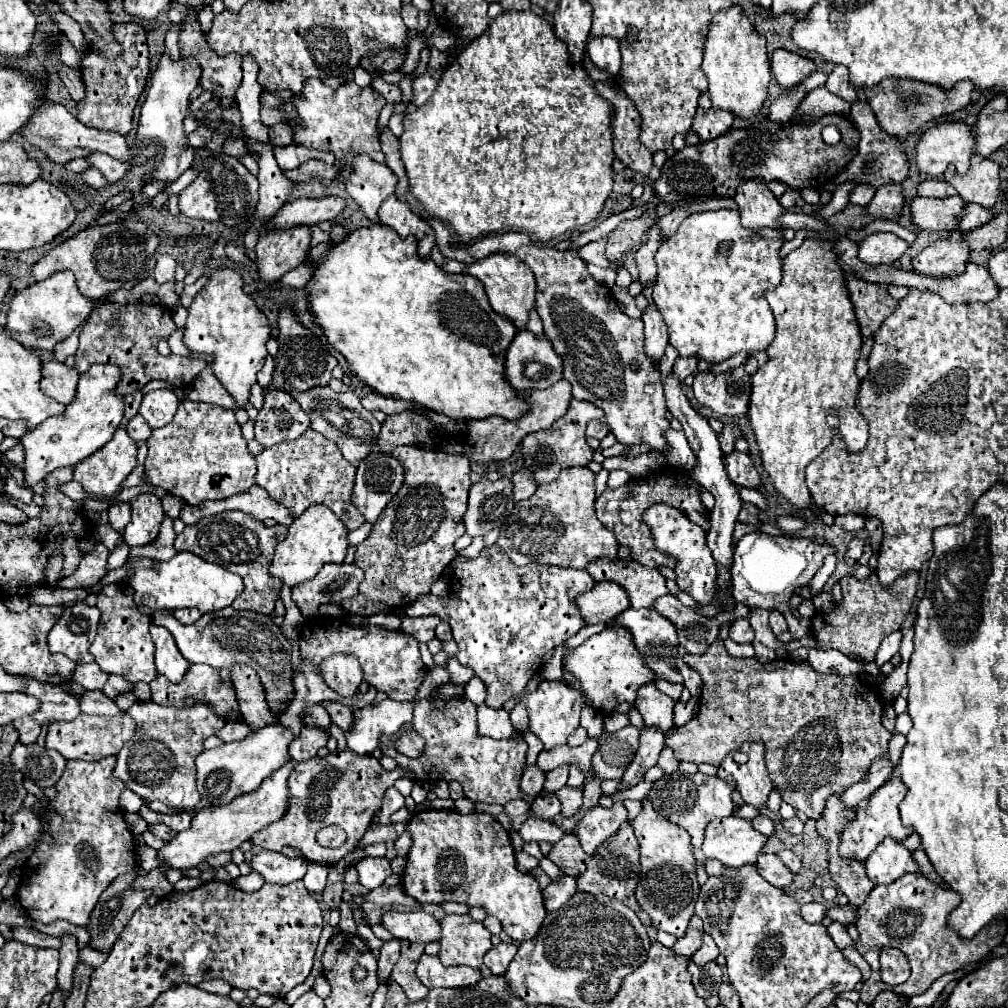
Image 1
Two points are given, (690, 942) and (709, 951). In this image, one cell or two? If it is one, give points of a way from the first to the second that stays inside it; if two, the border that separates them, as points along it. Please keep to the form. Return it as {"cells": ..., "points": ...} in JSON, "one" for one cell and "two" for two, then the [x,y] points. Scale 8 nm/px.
{"cells":"two","points":[[690,958],[696,953],[696,950],[698,950],[698,948],[700,948],[701,946],[701,934]]}

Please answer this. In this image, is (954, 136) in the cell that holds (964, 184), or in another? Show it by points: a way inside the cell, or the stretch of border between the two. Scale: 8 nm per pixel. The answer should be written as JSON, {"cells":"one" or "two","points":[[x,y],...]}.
{"cells":"two","points":[[942,178],[949,166],[955,167],[958,174],[966,174],[975,155]]}

